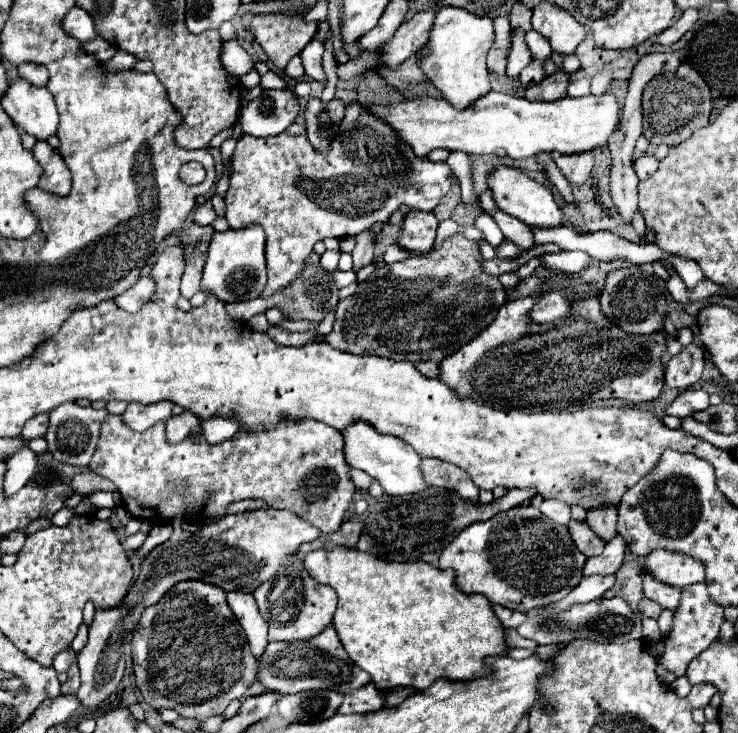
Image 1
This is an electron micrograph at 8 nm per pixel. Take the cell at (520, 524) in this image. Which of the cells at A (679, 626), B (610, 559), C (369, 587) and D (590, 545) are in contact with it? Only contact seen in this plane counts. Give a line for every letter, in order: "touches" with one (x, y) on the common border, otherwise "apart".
A: apart
B: touches (583, 567)
C: touches (460, 588)
D: touches (575, 543)

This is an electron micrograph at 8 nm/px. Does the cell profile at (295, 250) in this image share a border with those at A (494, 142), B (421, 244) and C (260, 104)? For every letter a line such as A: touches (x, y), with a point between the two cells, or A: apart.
A: touches (395, 132)
B: touches (418, 211)
C: touches (269, 135)

